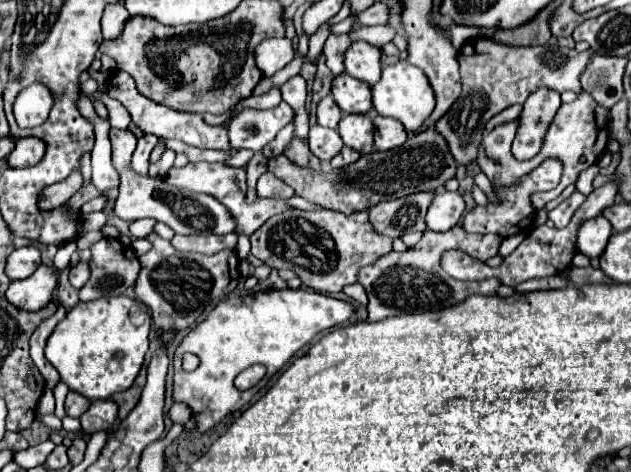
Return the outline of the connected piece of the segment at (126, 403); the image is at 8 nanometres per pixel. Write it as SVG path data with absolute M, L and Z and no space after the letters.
M147 366L141 368L141 372L139 372L139 376L137 376L137 380L135 380L135 384L133 384L133 388L131 388L129 392L125 392L125 394L121 394L121 396L113 396L113 400L115 400L117 406L119 406L119 418L121 418L121 420L123 420L123 418L131 412L131 408L139 402L141 390L143 390L143 386L145 386L145 374L147 374Z

